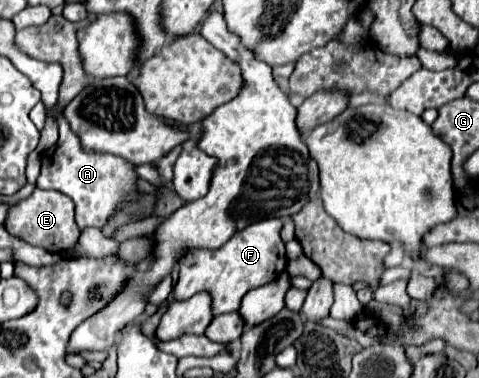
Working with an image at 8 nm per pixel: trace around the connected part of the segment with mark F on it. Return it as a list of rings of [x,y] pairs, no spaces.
[[[279,218],[259,220],[257,224],[251,224],[241,232],[235,232],[233,238],[217,250],[187,252],[187,256],[183,256],[179,262],[181,272],[173,288],[173,298],[181,302],[181,300],[189,300],[197,292],[207,292],[213,302],[211,304],[213,316],[219,316],[225,312],[237,312],[241,298],[249,290],[277,280],[277,276],[287,266],[285,244],[281,242],[281,236],[279,236],[281,226],[283,222]]]

